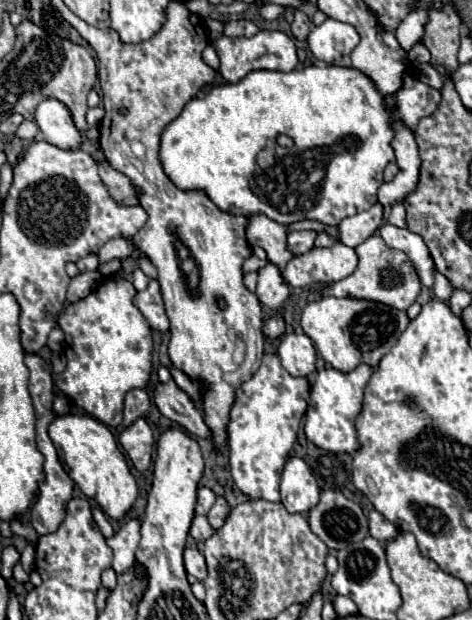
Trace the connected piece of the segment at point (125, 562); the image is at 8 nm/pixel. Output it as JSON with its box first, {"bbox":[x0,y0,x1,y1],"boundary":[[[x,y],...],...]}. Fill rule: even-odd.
{"bbox":[107,519,139,575],"boundary":[[[129,519],[111,539],[107,539],[107,545],[113,551],[111,567],[117,575],[125,573],[135,563],[135,551],[139,545],[139,521]]]}

